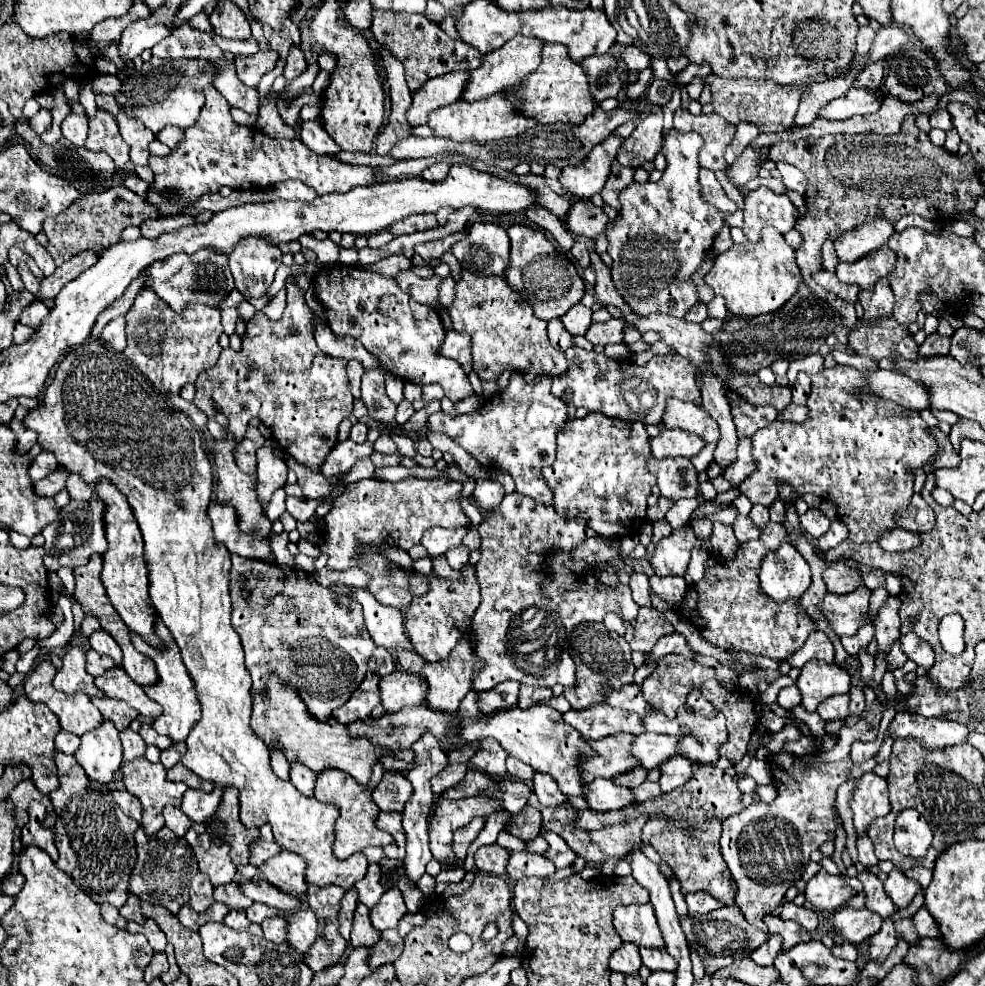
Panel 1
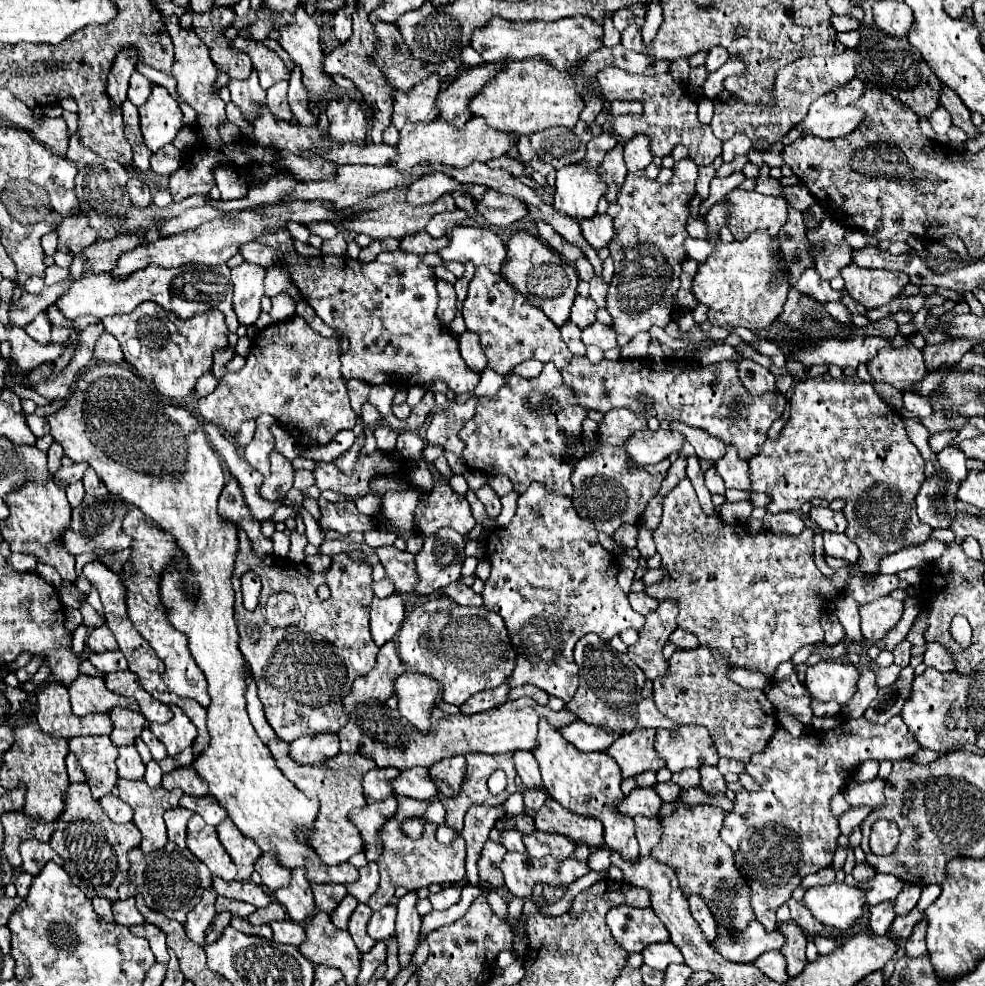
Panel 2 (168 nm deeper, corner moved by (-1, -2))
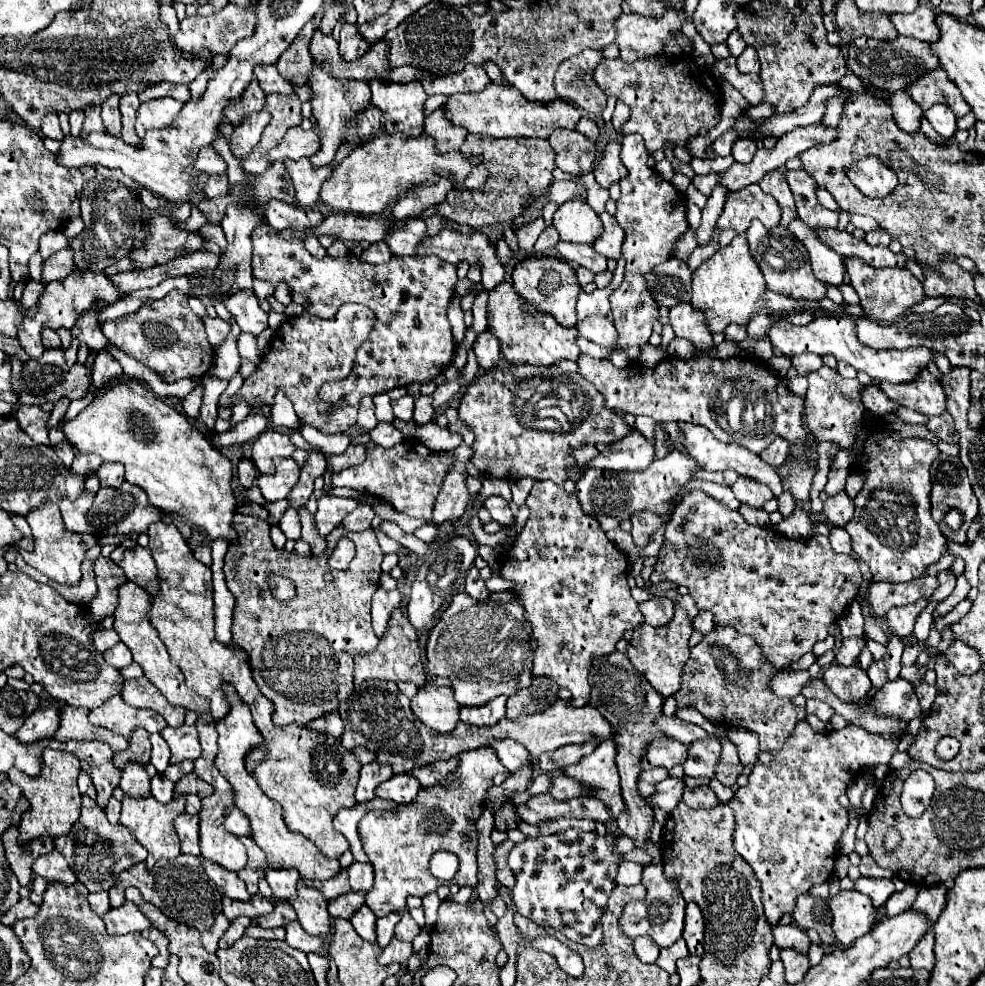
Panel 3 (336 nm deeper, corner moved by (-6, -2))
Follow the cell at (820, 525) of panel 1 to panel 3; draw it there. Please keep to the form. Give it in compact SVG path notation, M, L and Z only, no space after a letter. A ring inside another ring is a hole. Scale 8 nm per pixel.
M844 491L836 497L828 497L828 501L824 503L824 517L834 527L846 527L846 523L854 519L854 505Z

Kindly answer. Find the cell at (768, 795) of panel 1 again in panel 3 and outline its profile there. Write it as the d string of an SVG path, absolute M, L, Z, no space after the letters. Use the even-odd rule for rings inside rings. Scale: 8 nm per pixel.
M728 729L730 741L738 747L738 757L744 767L754 767L758 761L758 737L744 729Z

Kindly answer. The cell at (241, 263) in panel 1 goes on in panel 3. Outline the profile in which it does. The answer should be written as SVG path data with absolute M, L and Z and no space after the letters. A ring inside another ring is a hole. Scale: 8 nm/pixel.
M244 289L244 291L228 297L228 301L224 301L224 305L232 313L232 317L236 319L236 323L240 325L242 331L260 335L268 327L268 315L260 309L260 303L258 303L258 297L254 291Z

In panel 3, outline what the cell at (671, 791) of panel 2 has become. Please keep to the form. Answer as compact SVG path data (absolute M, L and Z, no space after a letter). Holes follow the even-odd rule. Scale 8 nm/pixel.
M700 785L700 787L684 787L684 797L682 801L688 805L688 807L702 807L702 809L710 809L714 805L718 805L718 799L716 795L712 793L712 789L708 785Z

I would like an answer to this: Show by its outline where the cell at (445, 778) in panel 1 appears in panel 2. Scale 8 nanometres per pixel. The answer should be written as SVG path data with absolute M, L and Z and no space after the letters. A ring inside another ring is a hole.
M425 767L401 771L395 779L389 781L389 785L395 795L409 795L413 799L431 799L431 797L439 795L439 791L431 783L431 777Z

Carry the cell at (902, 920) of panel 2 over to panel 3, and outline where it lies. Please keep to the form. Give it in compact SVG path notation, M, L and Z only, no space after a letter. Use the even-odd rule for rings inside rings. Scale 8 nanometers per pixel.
M934 885L934 887L924 887L918 891L918 899L912 905L912 911L926 913L930 927L936 923L940 917L942 909L946 905L946 887L944 885Z

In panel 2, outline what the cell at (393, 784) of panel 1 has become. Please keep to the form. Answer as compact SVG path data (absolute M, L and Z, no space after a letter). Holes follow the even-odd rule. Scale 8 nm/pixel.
M375 767L371 771L365 773L363 777L363 795L367 803L375 803L381 801L383 797L393 795L391 787L389 787L389 779L393 779L395 775L399 775L399 771L395 767Z

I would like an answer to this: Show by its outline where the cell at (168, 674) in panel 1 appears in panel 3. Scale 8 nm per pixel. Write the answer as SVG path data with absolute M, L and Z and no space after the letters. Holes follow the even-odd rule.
M186 711L186 721L180 727L164 727L160 731L164 741L170 745L172 757L170 763L180 763L184 759L198 759L200 757L200 743L196 731L196 713Z

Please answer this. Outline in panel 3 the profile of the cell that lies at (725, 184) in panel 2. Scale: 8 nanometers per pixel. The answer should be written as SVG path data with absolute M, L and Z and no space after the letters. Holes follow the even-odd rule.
M716 185L714 191L712 191L712 195L708 197L708 203L702 209L700 227L696 231L696 237L698 237L698 243L700 245L704 245L704 241L708 241L712 237L712 231L714 231L714 225L716 225L718 215L722 213L722 205L726 201L726 195L728 195L728 191L722 185Z

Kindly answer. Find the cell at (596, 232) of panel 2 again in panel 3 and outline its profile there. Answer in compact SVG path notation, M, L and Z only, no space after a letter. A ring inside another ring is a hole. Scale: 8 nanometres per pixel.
M606 211L600 215L600 219L602 219L602 223L604 223L604 231L602 231L602 235L594 241L594 249L600 253L600 255L604 255L604 257L614 257L614 259L618 259L620 257L620 247L622 247L622 241L624 241L624 231L622 231L622 227L618 225L618 221L612 217L612 215L608 215Z

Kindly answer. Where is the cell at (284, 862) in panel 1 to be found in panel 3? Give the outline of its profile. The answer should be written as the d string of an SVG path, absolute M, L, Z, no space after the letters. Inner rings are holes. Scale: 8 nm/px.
M298 881L298 897L290 899L292 907L296 909L300 925L310 935L326 935L332 929L332 917L326 909L328 901L322 897L320 891L314 887L304 885L304 881Z

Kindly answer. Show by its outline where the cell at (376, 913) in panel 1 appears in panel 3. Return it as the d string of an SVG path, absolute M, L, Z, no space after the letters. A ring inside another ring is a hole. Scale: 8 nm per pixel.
M388 913L376 921L376 935L378 935L378 945L386 947L390 939L394 937L394 927L400 921L400 913Z

